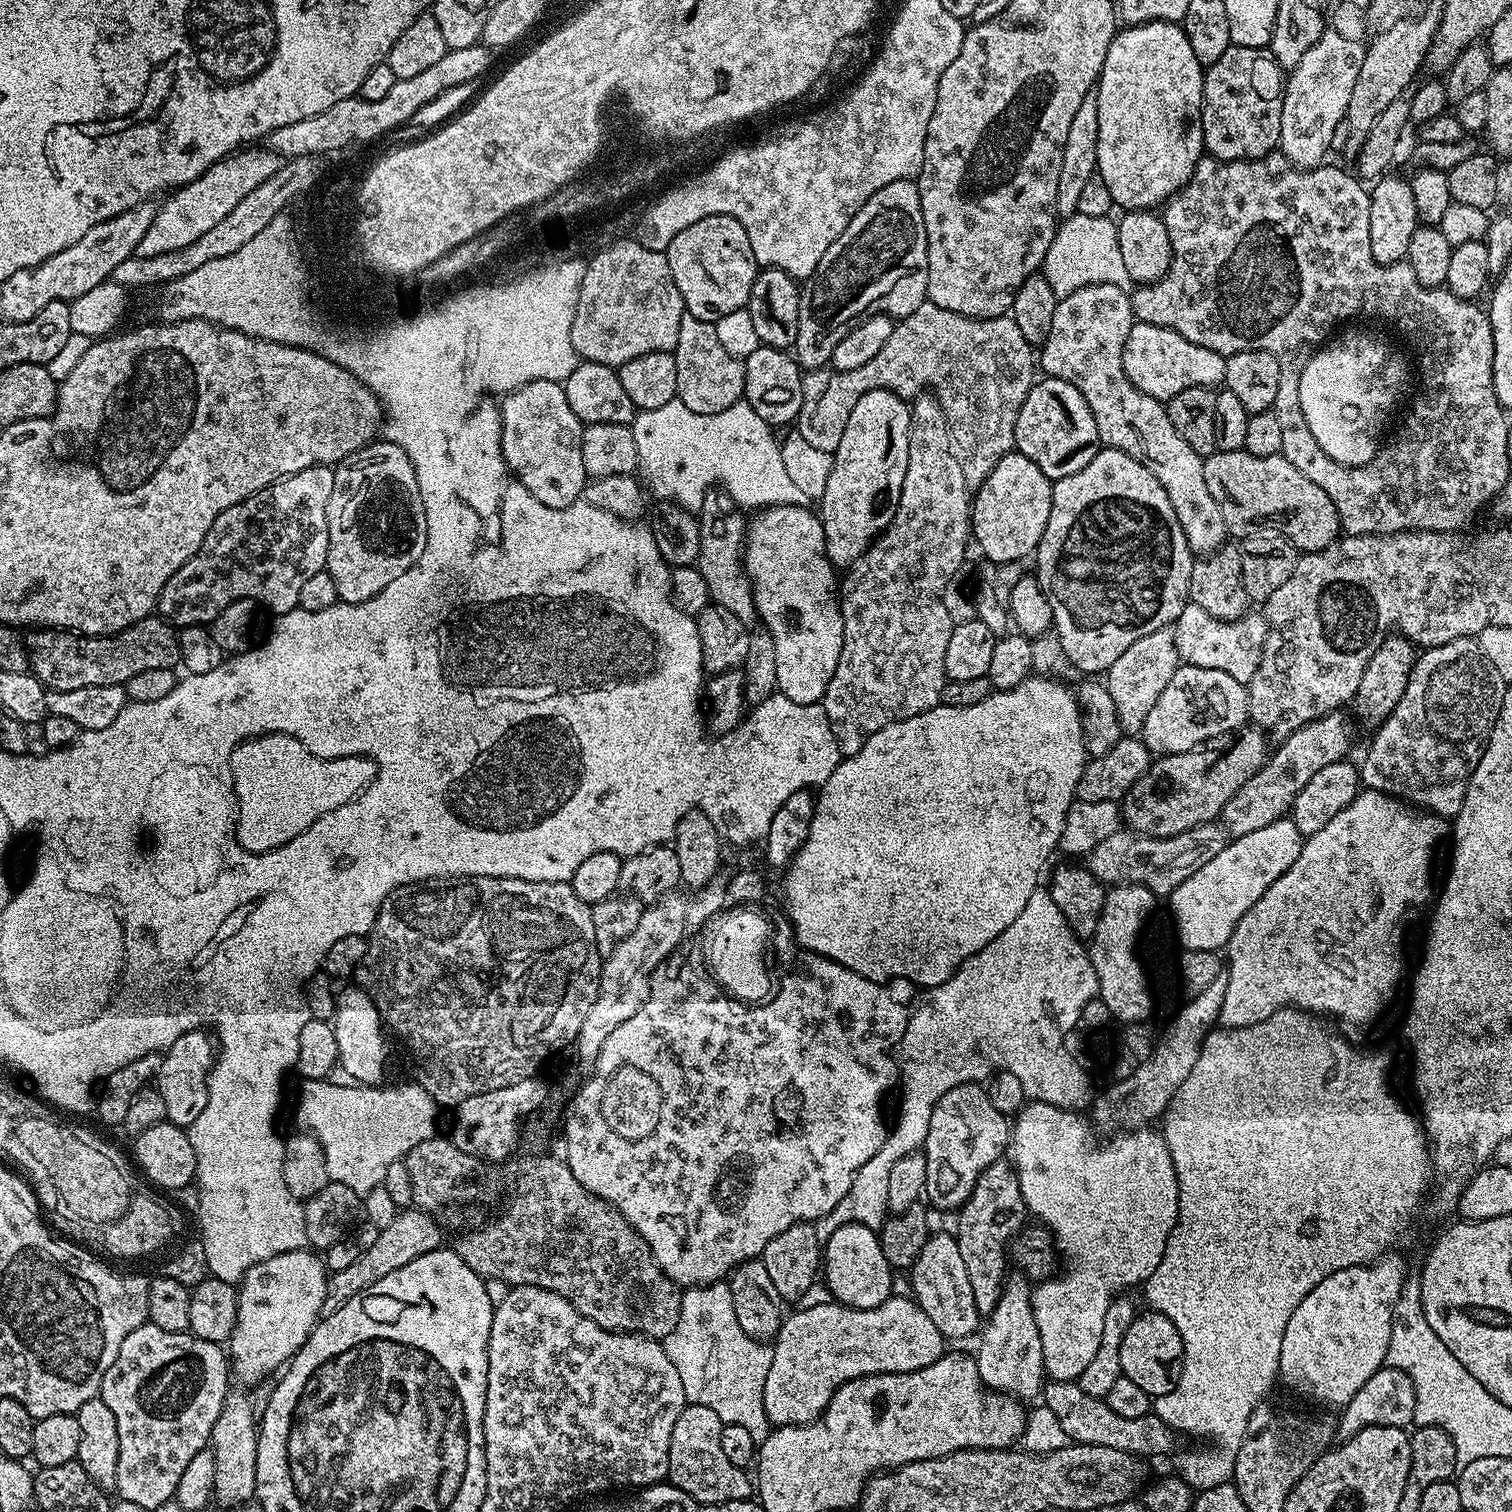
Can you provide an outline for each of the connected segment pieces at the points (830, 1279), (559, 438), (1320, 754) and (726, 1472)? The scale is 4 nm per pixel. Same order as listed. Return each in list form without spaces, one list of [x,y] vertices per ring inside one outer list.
[[[847,1224],[839,1227],[825,1241],[822,1257],[822,1280],[828,1283],[839,1303],[849,1308],[873,1308],[893,1295],[892,1276],[894,1270],[886,1262],[886,1254],[882,1254],[880,1240],[875,1229],[864,1224]]]
[[[535,380],[503,397],[500,449],[516,479],[549,510],[569,508],[581,499],[586,483],[582,466],[582,421],[570,410],[563,383]]]
[[[1339,711],[1319,716],[1306,726],[1294,730],[1285,740],[1279,741],[1276,753],[1269,755],[1256,773],[1226,802],[1222,820],[1233,837],[1268,826],[1270,822],[1285,819],[1291,813],[1292,804],[1314,774],[1331,763],[1343,761],[1352,744],[1348,720]]]
[[[685,1403],[674,1434],[670,1434],[667,1479],[700,1504],[725,1504],[727,1500],[746,1500],[753,1495],[754,1484],[749,1473],[729,1462],[722,1450],[724,1423],[710,1410],[710,1406]]]

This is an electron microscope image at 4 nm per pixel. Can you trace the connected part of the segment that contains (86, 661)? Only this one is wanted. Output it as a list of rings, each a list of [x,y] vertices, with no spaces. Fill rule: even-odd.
[[[159,615],[147,616],[137,624],[131,624],[111,636],[82,636],[75,632],[66,632],[55,628],[42,628],[27,633],[26,647],[28,649],[29,669],[40,679],[45,689],[82,690],[82,686],[110,686],[125,684],[134,674],[142,674],[142,670],[175,669],[180,664],[180,637],[177,629]]]

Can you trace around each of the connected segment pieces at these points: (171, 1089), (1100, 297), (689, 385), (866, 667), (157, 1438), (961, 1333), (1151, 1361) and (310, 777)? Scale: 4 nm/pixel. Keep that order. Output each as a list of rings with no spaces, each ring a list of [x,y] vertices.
[[[204,1030],[187,1032],[164,1049],[162,1055],[164,1061],[156,1075],[154,1086],[162,1094],[162,1102],[166,1102],[167,1123],[187,1130],[192,1127],[194,1118],[202,1114],[208,1101],[208,1074],[214,1063],[213,1037]]]
[[[1095,284],[1094,286],[1086,286],[1082,290],[1076,290],[1074,294],[1063,297],[1057,303],[1054,310],[1054,322],[1050,326],[1050,334],[1048,341],[1045,342],[1038,352],[1038,368],[1045,377],[1055,378],[1057,380],[1065,380],[1070,382],[1070,386],[1074,386],[1078,390],[1078,394],[1082,394],[1082,398],[1086,398],[1086,402],[1090,406],[1090,414],[1094,414],[1094,422],[1098,426],[1098,434],[1100,435],[1101,445],[1105,448],[1119,448],[1120,451],[1130,454],[1130,458],[1134,458],[1138,462],[1142,462],[1142,466],[1146,466],[1150,470],[1150,474],[1154,474],[1154,478],[1158,478],[1158,482],[1162,482],[1162,490],[1166,490],[1166,498],[1170,498],[1170,506],[1174,506],[1174,514],[1178,518],[1178,526],[1184,531],[1184,538],[1188,543],[1188,547],[1193,550],[1208,550],[1217,543],[1220,532],[1225,531],[1224,519],[1218,510],[1218,502],[1214,502],[1214,497],[1210,494],[1210,489],[1206,486],[1206,478],[1204,477],[1204,461],[1198,455],[1194,454],[1194,450],[1190,450],[1190,446],[1186,446],[1186,442],[1182,439],[1182,434],[1178,434],[1178,430],[1174,430],[1168,417],[1168,409],[1161,401],[1150,398],[1150,394],[1142,394],[1142,390],[1138,390],[1134,386],[1134,382],[1130,382],[1130,378],[1126,378],[1126,370],[1122,366],[1122,354],[1126,346],[1126,338],[1130,334],[1134,317],[1132,315],[1132,302],[1129,293],[1118,290],[1118,286],[1113,284]]]
[[[685,315],[674,349],[678,366],[677,397],[694,414],[718,414],[744,399],[744,360],[730,354],[718,338],[715,323]]]
[[[921,394],[911,401],[910,411],[912,414],[912,429],[908,432],[910,438],[910,450],[908,451],[908,465],[906,466],[906,478],[902,478],[902,494],[898,498],[898,506],[891,524],[869,544],[867,550],[860,555],[860,559],[847,569],[842,583],[838,588],[838,599],[840,601],[840,613],[842,614],[842,648],[838,664],[834,666],[834,674],[826,686],[826,694],[822,701],[824,713],[828,716],[830,726],[836,735],[836,741],[840,747],[841,757],[852,756],[863,746],[882,726],[890,726],[899,720],[914,718],[926,710],[937,707],[940,704],[940,695],[946,683],[944,671],[946,670],[946,645],[950,642],[954,622],[950,614],[946,614],[944,605],[944,591],[949,580],[957,575],[960,563],[964,560],[964,539],[970,536],[970,521],[972,518],[972,500],[970,489],[966,486],[966,478],[962,474],[962,462],[956,452],[956,443],[952,437],[950,426],[946,422],[946,414],[942,410],[936,397],[931,394]]]
[[[147,1322],[138,1326],[130,1334],[126,1334],[126,1338],[118,1350],[118,1358],[114,1358],[114,1366],[110,1366],[110,1370],[106,1370],[98,1393],[99,1399],[104,1400],[106,1406],[110,1406],[110,1410],[114,1413],[114,1422],[118,1422],[118,1470],[116,1471],[114,1492],[119,1499],[134,1502],[134,1506],[142,1506],[145,1510],[153,1510],[175,1497],[178,1482],[182,1478],[186,1466],[190,1466],[190,1458],[194,1458],[194,1454],[205,1451],[209,1447],[214,1422],[218,1422],[218,1414],[222,1414],[222,1402],[226,1402],[226,1394],[230,1390],[228,1380],[230,1381],[230,1360],[221,1345],[206,1342],[189,1331],[171,1332]]]
[[[933,1233],[929,1235],[921,1254],[910,1270],[912,1276],[912,1292],[916,1303],[926,1310],[930,1322],[938,1326],[945,1341],[964,1340],[967,1336],[975,1337],[982,1324],[978,1307],[974,1304],[974,1291],[970,1286],[966,1265],[955,1237],[951,1233]]]
[[[1148,1310],[1145,1313],[1145,1316],[1144,1313],[1137,1315],[1130,1330],[1124,1332],[1122,1374],[1141,1387],[1151,1398],[1155,1398],[1170,1394],[1174,1386],[1178,1386],[1178,1378],[1184,1365],[1184,1347],[1182,1338],[1170,1318],[1166,1318],[1161,1312]]]
[[[282,732],[243,740],[233,750],[228,765],[232,767],[234,800],[240,803],[240,817],[234,820],[236,840],[248,852],[272,852],[290,843],[322,814],[330,814],[330,810],[338,810],[338,806],[360,795],[376,774],[376,763],[369,756],[315,756],[303,742]]]

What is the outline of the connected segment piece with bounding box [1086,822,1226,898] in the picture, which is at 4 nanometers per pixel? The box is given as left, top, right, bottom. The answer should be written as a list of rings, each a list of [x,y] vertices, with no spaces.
[[[1219,823],[1199,824],[1173,836],[1145,836],[1131,830],[1121,830],[1110,834],[1106,842],[1098,842],[1094,850],[1086,854],[1086,867],[1094,878],[1105,886],[1115,886],[1125,882],[1146,886],[1157,898],[1167,897],[1197,868],[1225,843],[1226,832]]]

